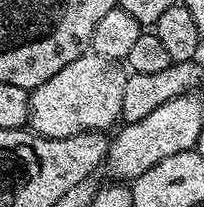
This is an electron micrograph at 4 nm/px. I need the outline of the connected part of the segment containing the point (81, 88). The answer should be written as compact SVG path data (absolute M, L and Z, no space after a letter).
M92 51L75 59L75 63L67 63L63 71L51 75L47 83L30 92L29 125L32 132L41 137L63 139L80 133L112 130L121 116L126 76L127 69L122 62L103 59L103 55Z

